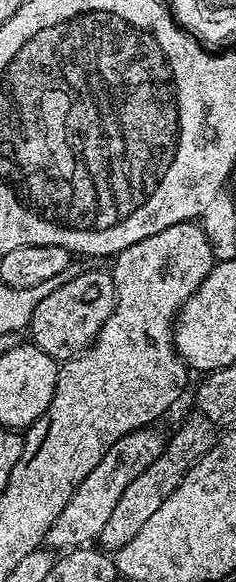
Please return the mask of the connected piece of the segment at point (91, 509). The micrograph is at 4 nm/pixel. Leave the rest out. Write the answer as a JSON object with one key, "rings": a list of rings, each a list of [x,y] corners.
{"rings":[[[147,426],[124,434],[124,438],[117,440],[106,451],[104,458],[100,458],[100,462],[92,470],[92,474],[88,474],[88,478],[80,482],[72,498],[68,498],[68,506],[60,510],[56,522],[52,522],[52,530],[48,530],[46,535],[46,544],[51,549],[85,548],[93,545],[101,537],[116,502],[120,502],[120,494],[124,494],[130,483],[140,478],[140,474],[144,474],[144,470],[148,470],[148,466],[152,466],[156,458],[160,458],[164,447],[164,436],[161,436],[156,429],[157,427]]]}

